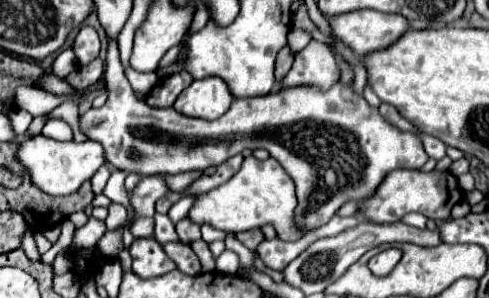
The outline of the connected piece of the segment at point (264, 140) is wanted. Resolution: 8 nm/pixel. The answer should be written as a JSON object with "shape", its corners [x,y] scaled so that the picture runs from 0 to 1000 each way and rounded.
{"shape":[[[221,128],[217,221],[221,228],[213,255],[221,289],[221,336],[209,362],[184,362],[172,389],[164,389],[164,443],[213,490],[217,537],[233,570],[274,577],[286,591],[368,584],[389,570],[421,570],[425,557],[450,557],[479,517],[491,517],[499,497],[544,497],[605,617],[605,738],[626,772],[663,758],[708,678],[740,678],[765,658],[777,611],[802,570],[863,564],[875,537],[859,463],[843,443],[822,443],[818,430],[785,403],[773,362],[757,356],[744,322],[724,309],[720,275],[703,282],[699,268],[691,268],[671,302],[658,302],[650,289],[601,289],[577,295],[573,309],[552,309],[552,322],[528,322],[519,336],[479,336],[458,389],[442,403],[413,403],[364,383],[356,362],[315,362],[303,356],[299,336],[278,336],[274,302],[254,255],[254,228],[241,195],[241,141],[233,128]]]}

